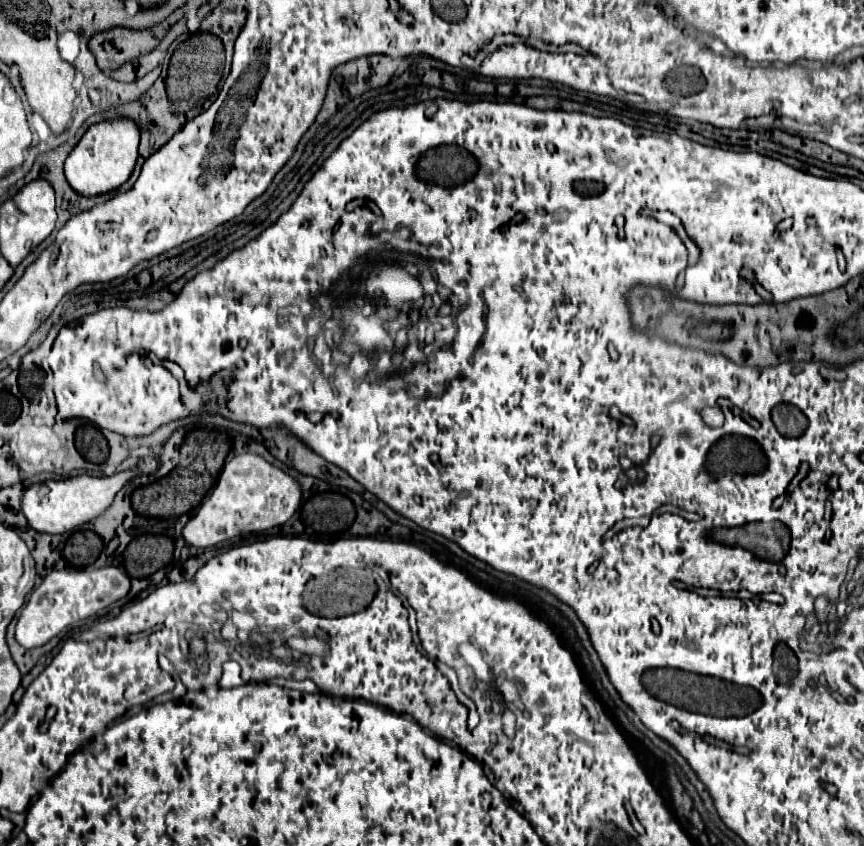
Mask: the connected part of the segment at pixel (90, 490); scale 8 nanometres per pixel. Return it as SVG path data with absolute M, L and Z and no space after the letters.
M146 458L136 468L119 472L110 478L108 476L96 478L96 476L80 474L80 476L66 478L66 480L46 480L40 484L32 484L22 496L22 512L28 518L28 524L38 532L48 532L48 534L72 532L78 526L96 518L102 510L106 510L112 504L114 496L128 480L132 480L136 474L152 474L158 470L158 466L160 462L156 458Z

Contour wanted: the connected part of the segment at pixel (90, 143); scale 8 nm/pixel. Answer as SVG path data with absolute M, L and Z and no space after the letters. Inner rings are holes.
M128 118L104 120L90 126L88 132L82 136L82 140L76 144L76 148L66 158L64 170L70 186L84 196L96 196L118 188L130 178L136 166L138 144L140 144L140 130Z

